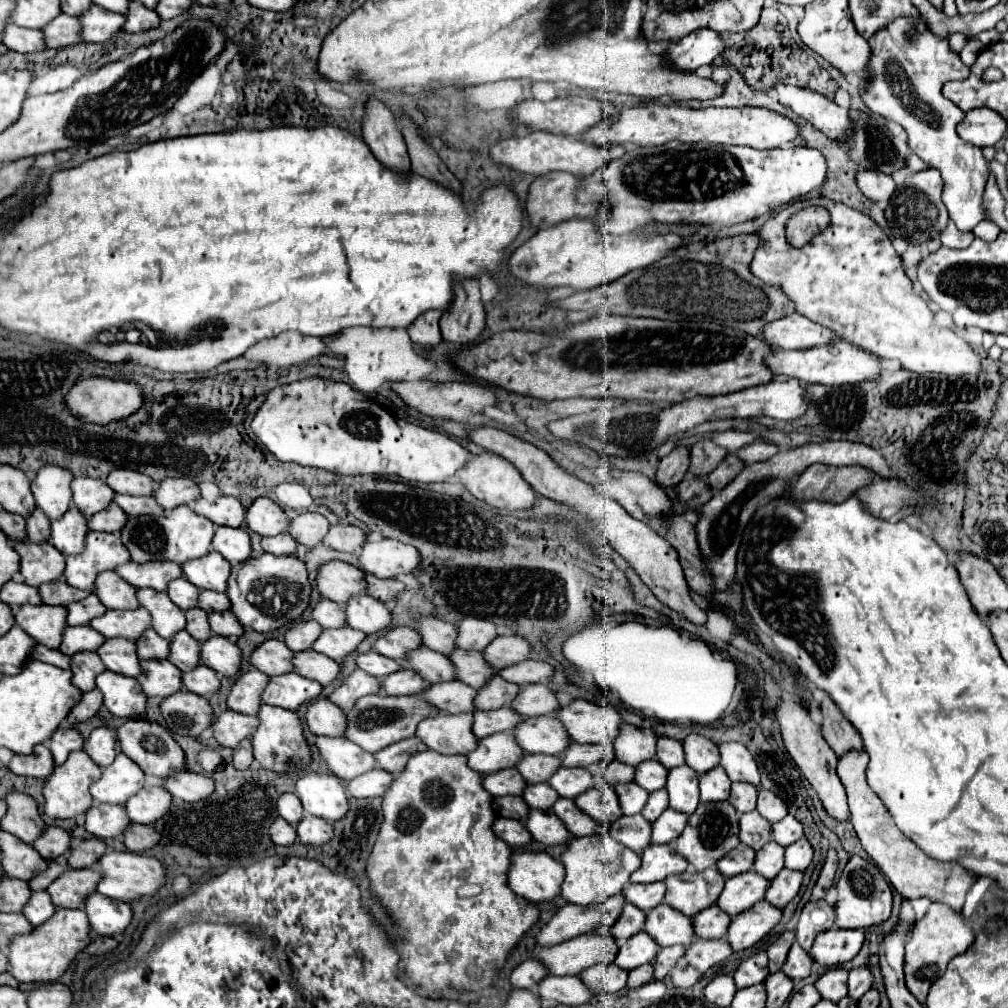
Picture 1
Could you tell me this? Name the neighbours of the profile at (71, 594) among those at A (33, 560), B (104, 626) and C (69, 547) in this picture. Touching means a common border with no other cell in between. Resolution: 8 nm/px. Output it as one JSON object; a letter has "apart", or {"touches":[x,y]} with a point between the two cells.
{"A":{"touches":[49,581]},"B":"apart","C":"apart"}

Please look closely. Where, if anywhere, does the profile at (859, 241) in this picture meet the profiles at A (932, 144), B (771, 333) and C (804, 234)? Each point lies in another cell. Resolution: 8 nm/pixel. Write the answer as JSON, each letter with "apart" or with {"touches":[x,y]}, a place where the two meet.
{"A":"apart","B":{"touches":[819,324]},"C":{"touches":[813,234]}}

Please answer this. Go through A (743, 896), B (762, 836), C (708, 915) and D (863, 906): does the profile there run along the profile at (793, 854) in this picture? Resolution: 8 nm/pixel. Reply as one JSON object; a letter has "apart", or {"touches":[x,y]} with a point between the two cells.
{"A":"apart","B":"apart","C":"apart","D":"apart"}

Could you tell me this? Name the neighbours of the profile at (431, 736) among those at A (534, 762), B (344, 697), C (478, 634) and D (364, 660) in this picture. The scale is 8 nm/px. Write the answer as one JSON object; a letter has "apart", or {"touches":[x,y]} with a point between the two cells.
{"A":"apart","B":"apart","C":"apart","D":"apart"}

